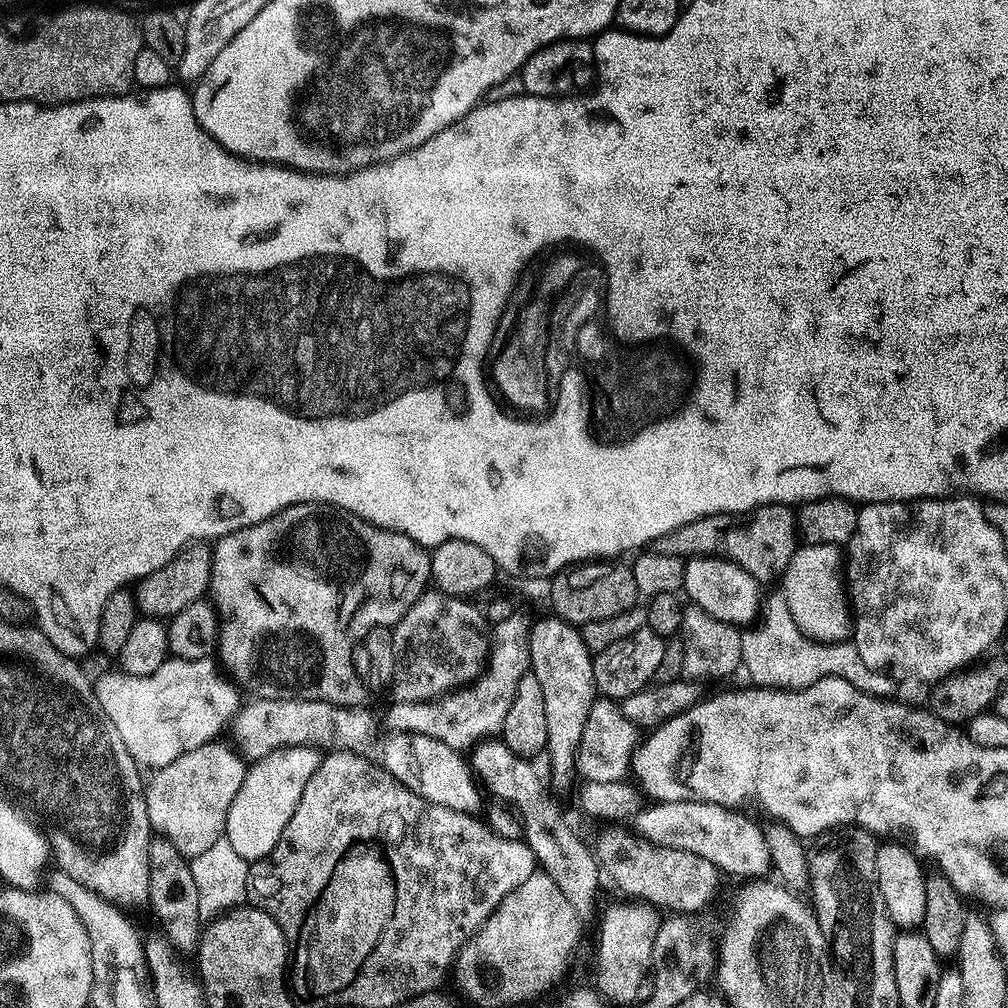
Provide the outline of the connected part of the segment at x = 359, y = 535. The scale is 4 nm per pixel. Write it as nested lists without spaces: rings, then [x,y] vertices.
[[[291,504],[289,508],[284,508],[254,526],[246,526],[219,537],[211,545],[211,549],[212,569],[208,592],[210,603],[218,617],[218,664],[226,673],[227,679],[241,693],[249,692],[247,695],[257,700],[321,700],[343,708],[349,707],[350,700],[344,693],[344,668],[346,673],[354,673],[352,647],[361,643],[372,627],[396,625],[429,587],[432,575],[432,557],[423,544],[416,544],[406,534],[379,528],[377,524],[371,524],[369,520],[363,520],[353,512],[344,512],[330,504]]]

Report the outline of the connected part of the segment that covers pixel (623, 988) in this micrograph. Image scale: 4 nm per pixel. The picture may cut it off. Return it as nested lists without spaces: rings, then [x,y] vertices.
[[[624,902],[628,904],[612,904],[604,912],[604,921],[600,924],[600,949],[596,952],[596,981],[594,981],[595,987],[599,990],[600,994],[604,996],[605,999],[620,1004],[628,1004],[636,995],[640,992],[640,987],[645,987],[646,977],[649,975],[650,969],[652,967],[652,955],[654,954],[654,938],[658,934],[660,929],[660,922],[662,919],[661,913],[657,911],[655,907],[651,904],[646,904],[643,902]]]

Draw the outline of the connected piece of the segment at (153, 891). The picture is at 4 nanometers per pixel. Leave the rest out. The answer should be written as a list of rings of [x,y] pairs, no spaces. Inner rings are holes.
[[[153,838],[148,847],[150,886],[147,907],[152,908],[158,923],[164,927],[163,939],[172,945],[177,953],[195,953],[200,946],[202,921],[198,910],[198,886],[194,882],[189,857],[183,856],[173,844],[163,838]]]

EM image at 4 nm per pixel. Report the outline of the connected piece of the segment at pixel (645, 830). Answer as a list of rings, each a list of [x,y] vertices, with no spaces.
[[[693,800],[678,802],[656,802],[635,813],[634,826],[641,835],[655,844],[674,846],[678,850],[690,850],[698,858],[706,858],[721,873],[740,878],[760,878],[772,863],[770,850],[766,846],[763,827],[757,825],[740,810],[727,804],[707,804]]]

